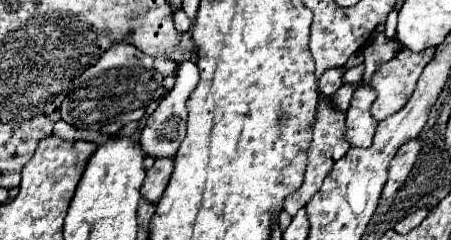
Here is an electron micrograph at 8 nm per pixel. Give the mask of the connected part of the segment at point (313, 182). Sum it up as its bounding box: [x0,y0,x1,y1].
[284,96,350,217]

